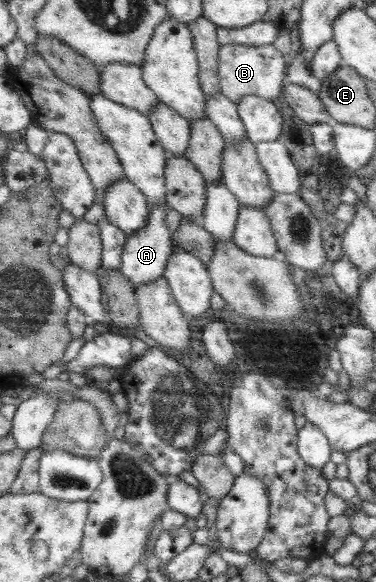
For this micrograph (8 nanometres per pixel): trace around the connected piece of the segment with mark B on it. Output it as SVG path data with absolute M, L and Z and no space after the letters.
M241 44L222 45L219 52L219 79L221 91L229 99L232 99L238 104L246 95L260 95L267 99L275 99L275 97L285 96L284 87L288 85L287 63L285 63L285 55L275 47L275 45L261 45L261 46L244 46Z

